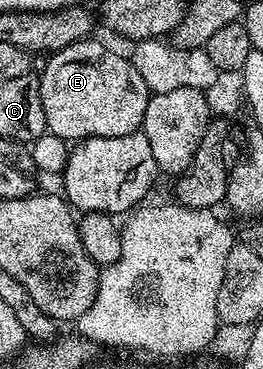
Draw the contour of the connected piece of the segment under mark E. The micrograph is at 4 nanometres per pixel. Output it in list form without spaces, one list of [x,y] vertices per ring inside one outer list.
[[[89,37],[82,41],[78,41],[74,45],[66,45],[60,51],[51,52],[45,59],[48,60],[44,63],[44,71],[41,70],[39,72],[39,77],[40,88],[42,89],[42,109],[46,113],[46,125],[51,134],[54,134],[65,141],[79,141],[82,139],[90,139],[94,135],[97,135],[98,137],[122,137],[123,135],[129,135],[130,133],[134,133],[143,128],[144,114],[146,113],[146,105],[150,98],[150,92],[146,85],[146,81],[142,81],[138,69],[134,69],[131,58],[124,56],[123,59],[122,56],[115,55],[110,48],[103,47],[103,45],[96,40],[96,37]]]

